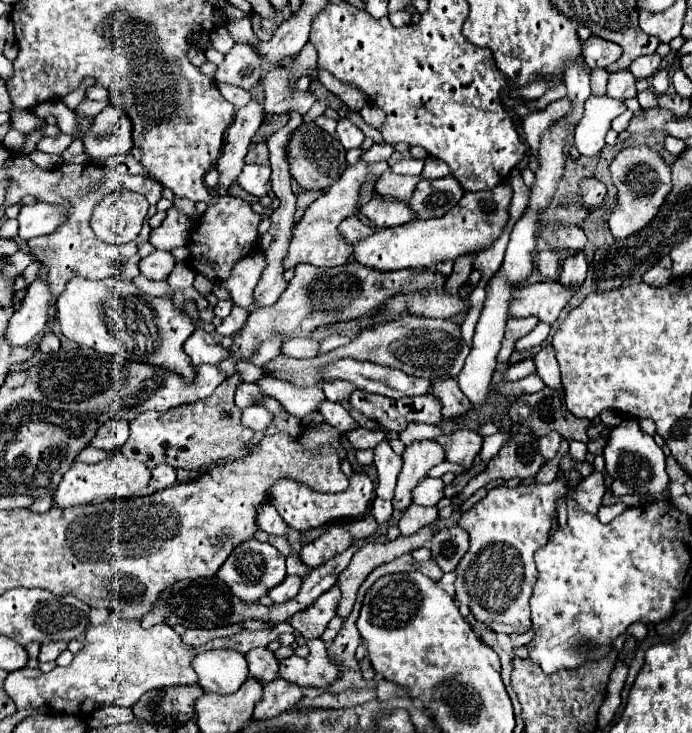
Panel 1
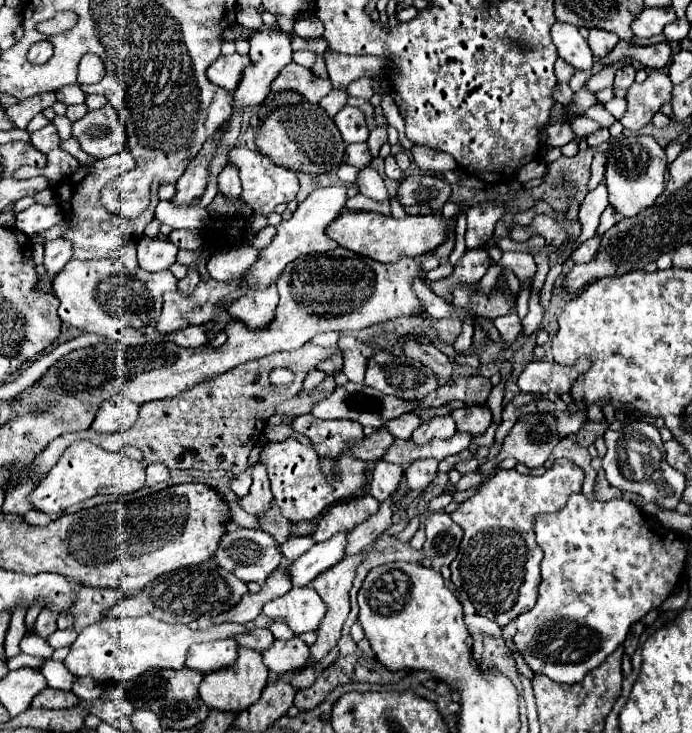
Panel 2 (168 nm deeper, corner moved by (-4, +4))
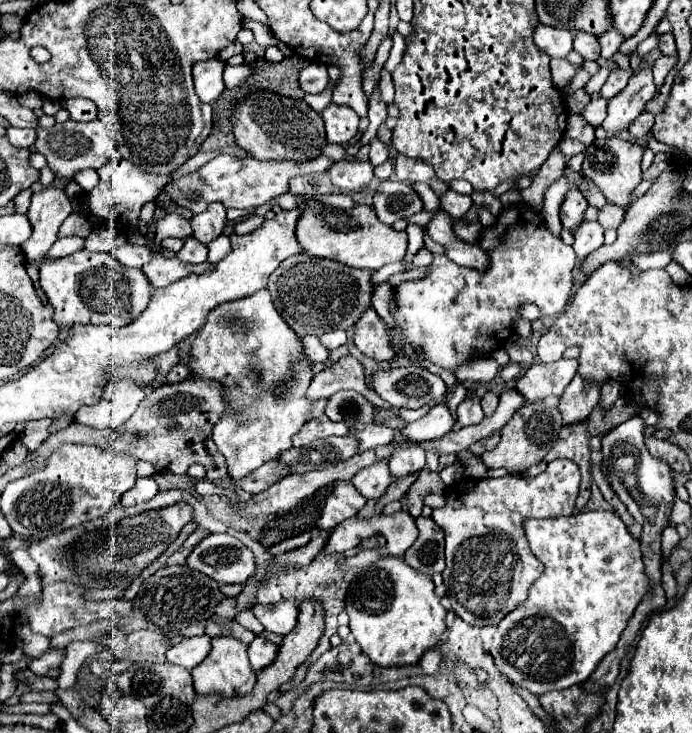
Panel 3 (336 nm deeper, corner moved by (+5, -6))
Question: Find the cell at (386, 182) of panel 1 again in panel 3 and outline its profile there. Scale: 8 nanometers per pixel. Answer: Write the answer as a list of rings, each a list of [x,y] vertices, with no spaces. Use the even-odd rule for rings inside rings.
[[[375,137],[371,143],[369,143],[369,149],[371,149],[371,153],[369,153],[369,161],[377,167],[377,165],[381,165],[383,161],[387,161],[389,159],[389,151],[387,151],[387,145],[379,139],[379,137]]]

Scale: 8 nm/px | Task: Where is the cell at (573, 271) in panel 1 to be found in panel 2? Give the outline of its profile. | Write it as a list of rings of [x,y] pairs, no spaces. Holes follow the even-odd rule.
[[[592,237],[588,241],[584,241],[574,253],[572,253],[572,261],[574,263],[584,263],[584,261],[592,261],[592,257],[596,255],[600,245],[600,237]]]

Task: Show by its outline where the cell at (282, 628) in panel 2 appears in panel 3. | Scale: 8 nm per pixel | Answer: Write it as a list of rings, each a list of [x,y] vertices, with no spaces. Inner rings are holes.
[[[243,609],[243,611],[239,611],[237,615],[235,615],[235,621],[237,623],[241,623],[243,627],[247,627],[247,629],[251,629],[253,633],[261,633],[263,631],[263,625],[255,619],[255,615],[253,615],[253,611],[251,609]]]

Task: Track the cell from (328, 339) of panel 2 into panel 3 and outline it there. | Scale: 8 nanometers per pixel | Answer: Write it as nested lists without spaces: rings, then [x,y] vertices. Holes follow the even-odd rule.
[[[335,329],[335,331],[323,333],[323,335],[321,335],[321,341],[323,341],[323,345],[331,351],[331,349],[335,349],[335,347],[339,347],[339,345],[347,343],[347,333],[345,333],[345,331]]]

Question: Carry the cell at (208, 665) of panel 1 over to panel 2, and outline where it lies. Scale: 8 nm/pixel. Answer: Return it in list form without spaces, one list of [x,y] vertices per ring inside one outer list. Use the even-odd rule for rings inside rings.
[[[222,639],[212,643],[198,643],[188,649],[186,665],[202,671],[204,675],[232,667],[238,657],[238,643],[234,639]]]

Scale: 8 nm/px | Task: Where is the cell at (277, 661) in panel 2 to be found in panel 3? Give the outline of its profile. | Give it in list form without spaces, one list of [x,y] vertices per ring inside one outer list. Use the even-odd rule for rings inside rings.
[[[255,635],[255,639],[249,643],[249,661],[251,661],[251,667],[255,671],[261,671],[263,667],[267,667],[269,663],[273,663],[275,655],[277,655],[277,645],[265,641],[263,637]]]

